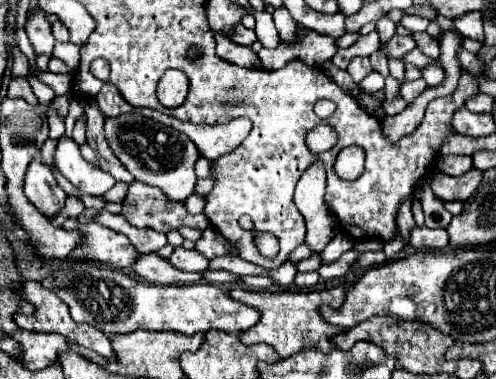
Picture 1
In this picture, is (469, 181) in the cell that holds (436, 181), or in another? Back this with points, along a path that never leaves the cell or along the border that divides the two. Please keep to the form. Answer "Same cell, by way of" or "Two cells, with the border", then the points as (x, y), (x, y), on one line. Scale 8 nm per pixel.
Same cell, by way of (454, 189)

